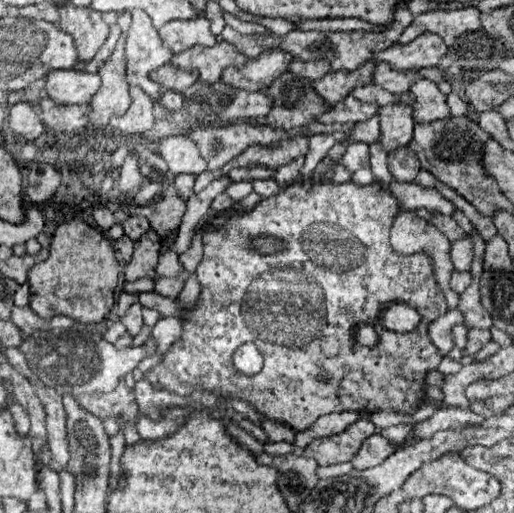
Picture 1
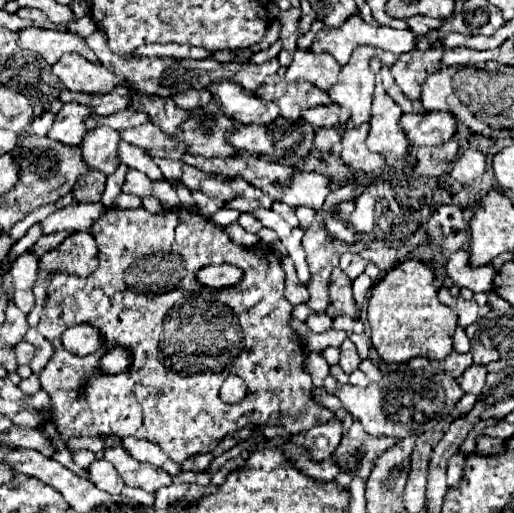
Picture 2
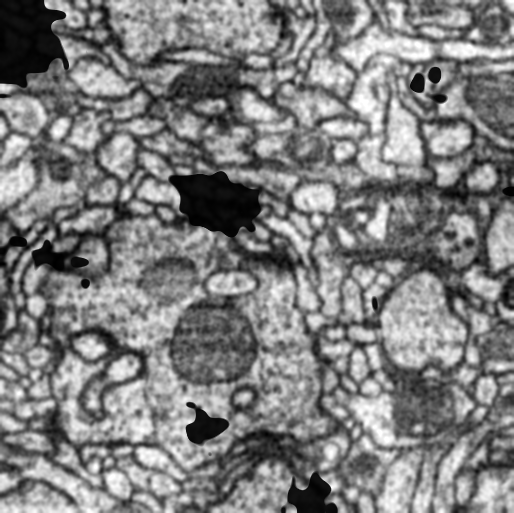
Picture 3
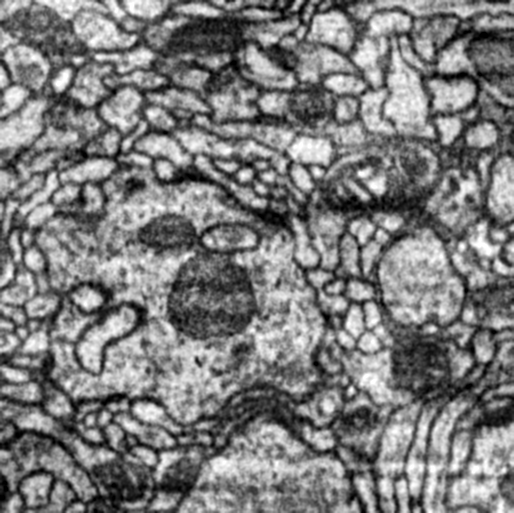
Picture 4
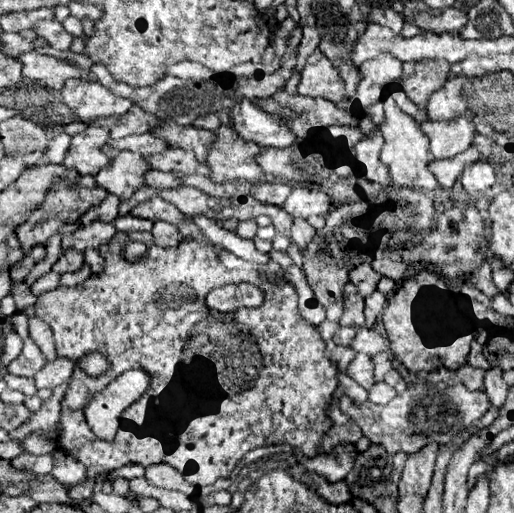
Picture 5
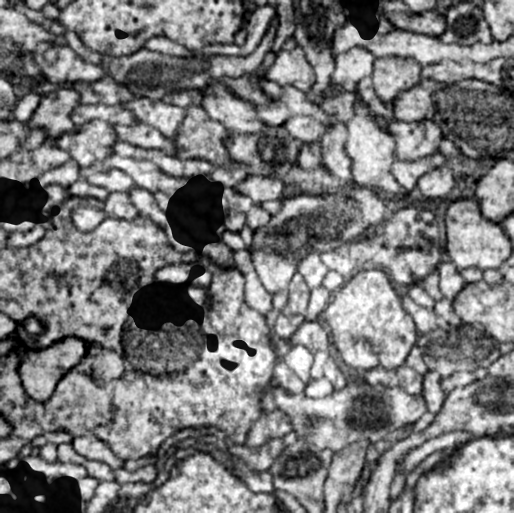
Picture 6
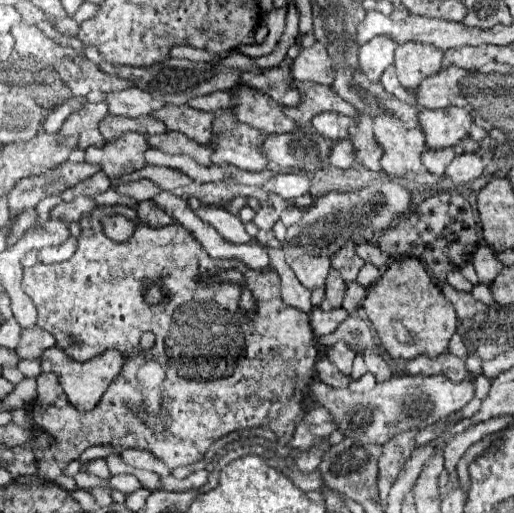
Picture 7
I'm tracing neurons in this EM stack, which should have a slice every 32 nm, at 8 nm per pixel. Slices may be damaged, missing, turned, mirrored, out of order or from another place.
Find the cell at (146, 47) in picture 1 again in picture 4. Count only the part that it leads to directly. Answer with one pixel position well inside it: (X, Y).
(372, 46)

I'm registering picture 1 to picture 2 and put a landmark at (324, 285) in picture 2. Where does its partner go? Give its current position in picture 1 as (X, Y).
(163, 249)

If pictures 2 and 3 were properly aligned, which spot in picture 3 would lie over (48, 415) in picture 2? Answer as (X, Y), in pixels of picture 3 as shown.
(58, 420)

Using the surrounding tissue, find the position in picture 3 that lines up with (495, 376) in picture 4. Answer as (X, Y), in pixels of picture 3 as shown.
(498, 419)

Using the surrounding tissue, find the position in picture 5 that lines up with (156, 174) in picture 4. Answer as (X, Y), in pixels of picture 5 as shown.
(156, 237)

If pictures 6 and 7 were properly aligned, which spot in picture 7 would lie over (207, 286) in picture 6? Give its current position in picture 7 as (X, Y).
(244, 287)

